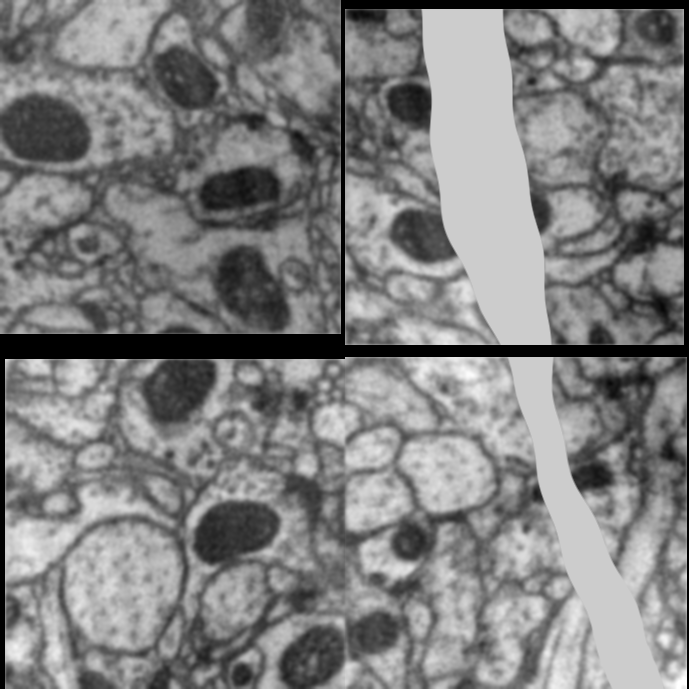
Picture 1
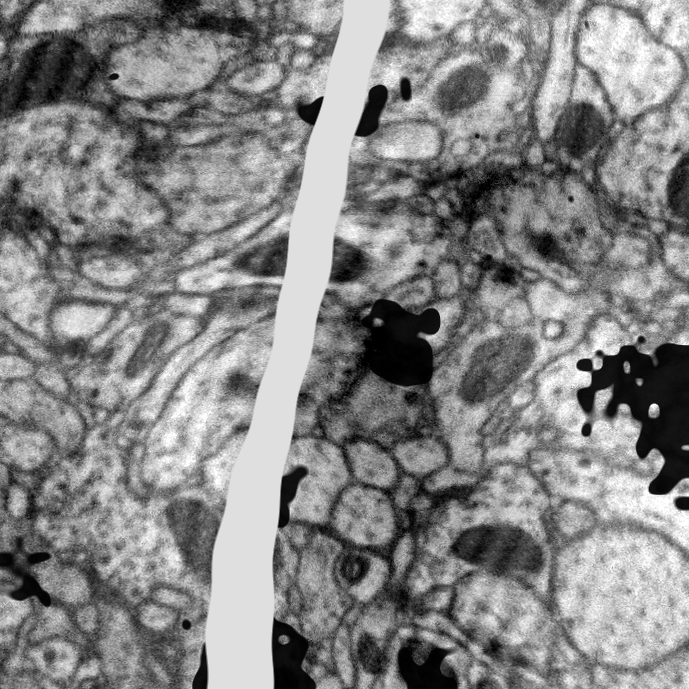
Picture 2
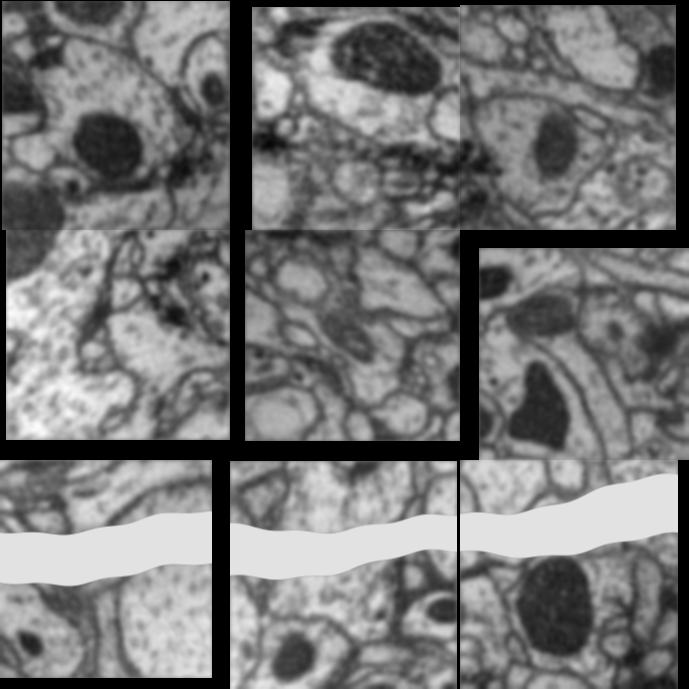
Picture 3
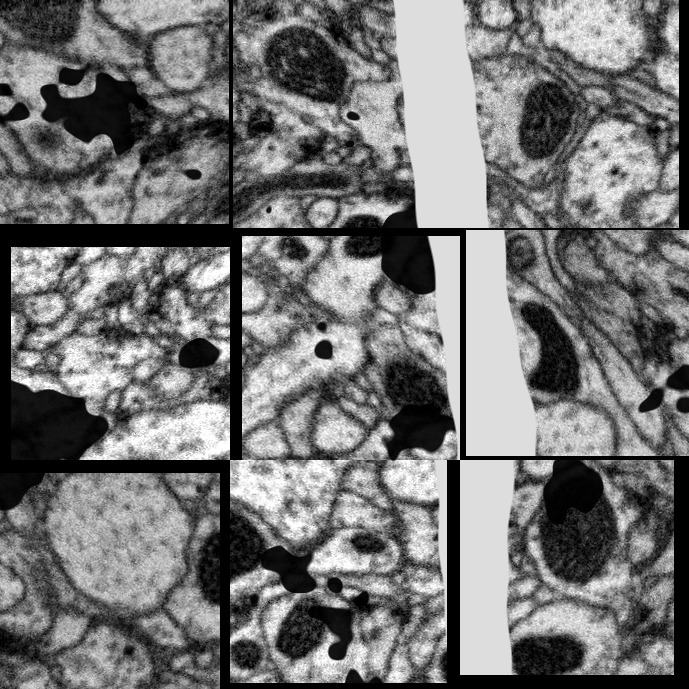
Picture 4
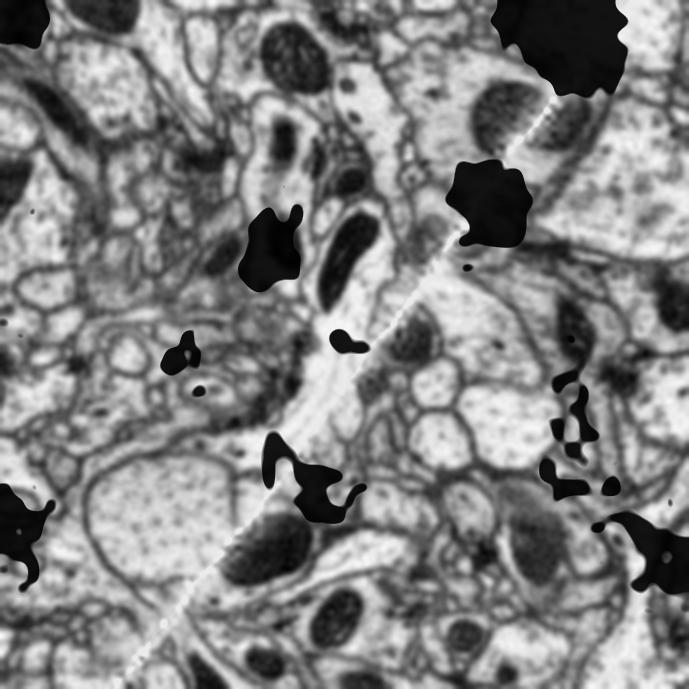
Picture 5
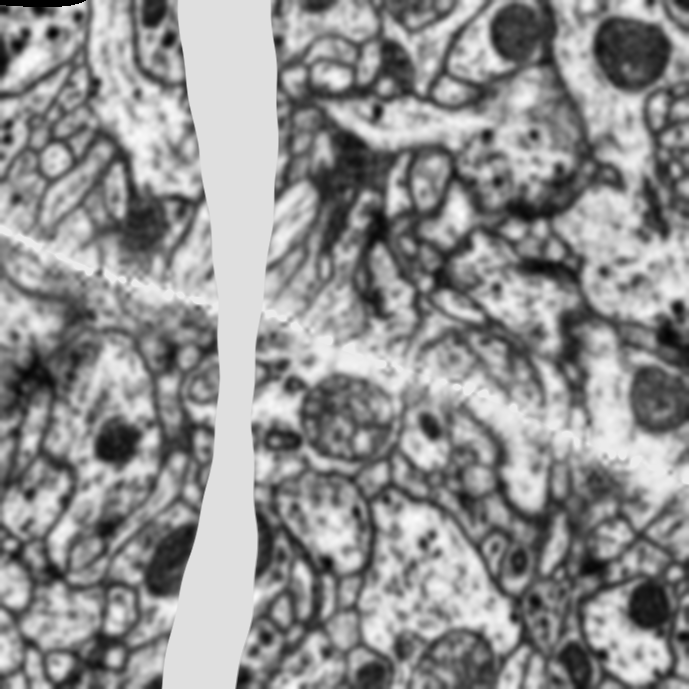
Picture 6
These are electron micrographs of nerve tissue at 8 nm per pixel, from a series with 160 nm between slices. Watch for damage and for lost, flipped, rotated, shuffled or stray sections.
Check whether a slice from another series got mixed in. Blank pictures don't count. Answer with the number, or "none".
6

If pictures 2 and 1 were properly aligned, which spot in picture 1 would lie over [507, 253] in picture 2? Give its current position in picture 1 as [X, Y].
[270, 203]

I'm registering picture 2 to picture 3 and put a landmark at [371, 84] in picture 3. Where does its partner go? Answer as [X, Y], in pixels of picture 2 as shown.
[483, 114]

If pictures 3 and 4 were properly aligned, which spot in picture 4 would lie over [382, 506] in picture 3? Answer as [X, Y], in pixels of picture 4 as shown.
[308, 471]

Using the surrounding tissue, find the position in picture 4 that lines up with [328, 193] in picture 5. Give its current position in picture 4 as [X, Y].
[326, 187]

